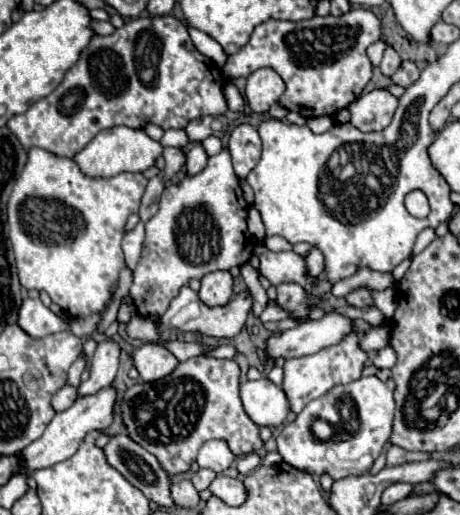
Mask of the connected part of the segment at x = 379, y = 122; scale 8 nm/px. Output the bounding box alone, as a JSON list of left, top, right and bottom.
[348,89,398,133]

